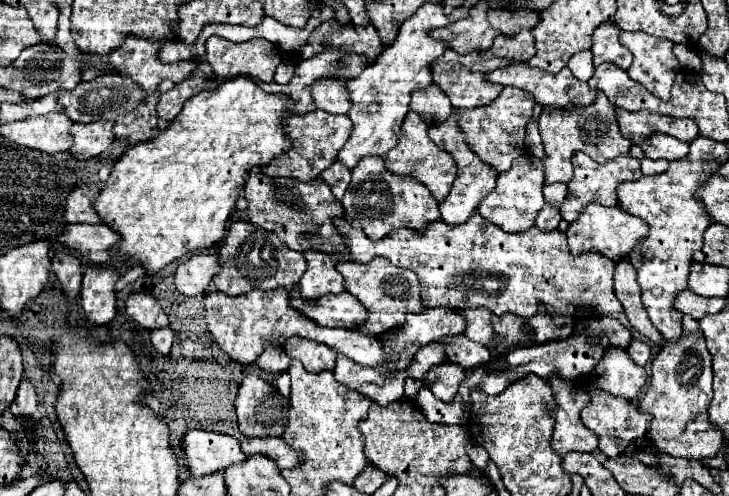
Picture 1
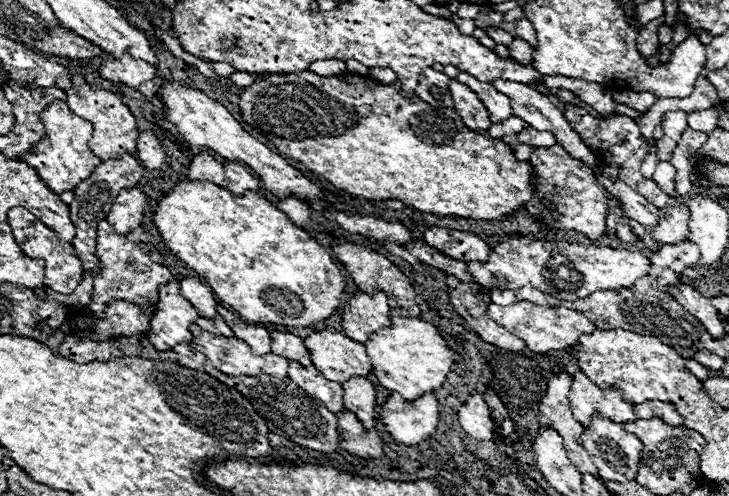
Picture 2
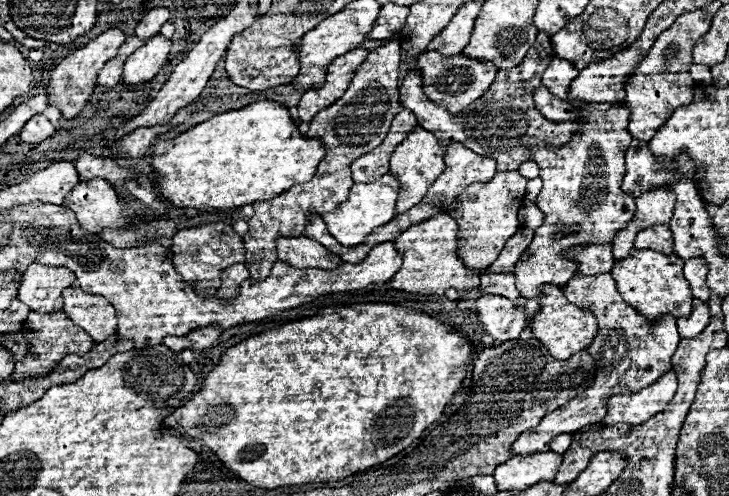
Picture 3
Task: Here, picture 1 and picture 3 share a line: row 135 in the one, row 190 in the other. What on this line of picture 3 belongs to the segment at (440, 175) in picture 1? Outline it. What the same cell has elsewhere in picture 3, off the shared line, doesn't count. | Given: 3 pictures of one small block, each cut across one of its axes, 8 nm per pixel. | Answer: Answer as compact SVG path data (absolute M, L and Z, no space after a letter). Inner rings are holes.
M416 126L412 132L408 132L406 140L402 140L396 146L396 150L390 158L390 172L396 174L400 180L400 198L398 198L398 206L396 206L398 214L416 206L424 198L428 188L436 182L436 178L444 172L444 150L446 150L446 146L442 146L436 140L436 136L430 130L424 130L422 126Z

